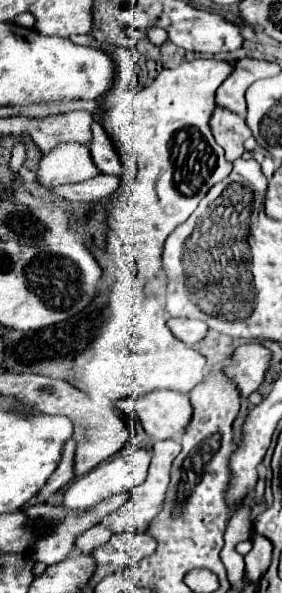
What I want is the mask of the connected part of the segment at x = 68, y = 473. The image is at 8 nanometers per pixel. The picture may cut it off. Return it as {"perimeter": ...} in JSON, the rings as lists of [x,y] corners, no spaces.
{"perimeter":[[[67,439],[63,445],[63,453],[61,453],[61,461],[59,467],[55,469],[55,473],[47,479],[47,483],[43,485],[43,489],[29,501],[25,503],[25,507],[29,507],[31,503],[45,503],[55,491],[59,491],[63,485],[67,485],[73,479],[73,455],[75,455],[75,441]]]}

